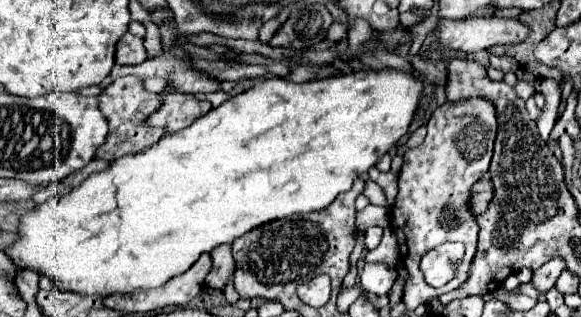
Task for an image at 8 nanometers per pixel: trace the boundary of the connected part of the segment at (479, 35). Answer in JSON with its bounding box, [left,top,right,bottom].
[438,17,530,53]

